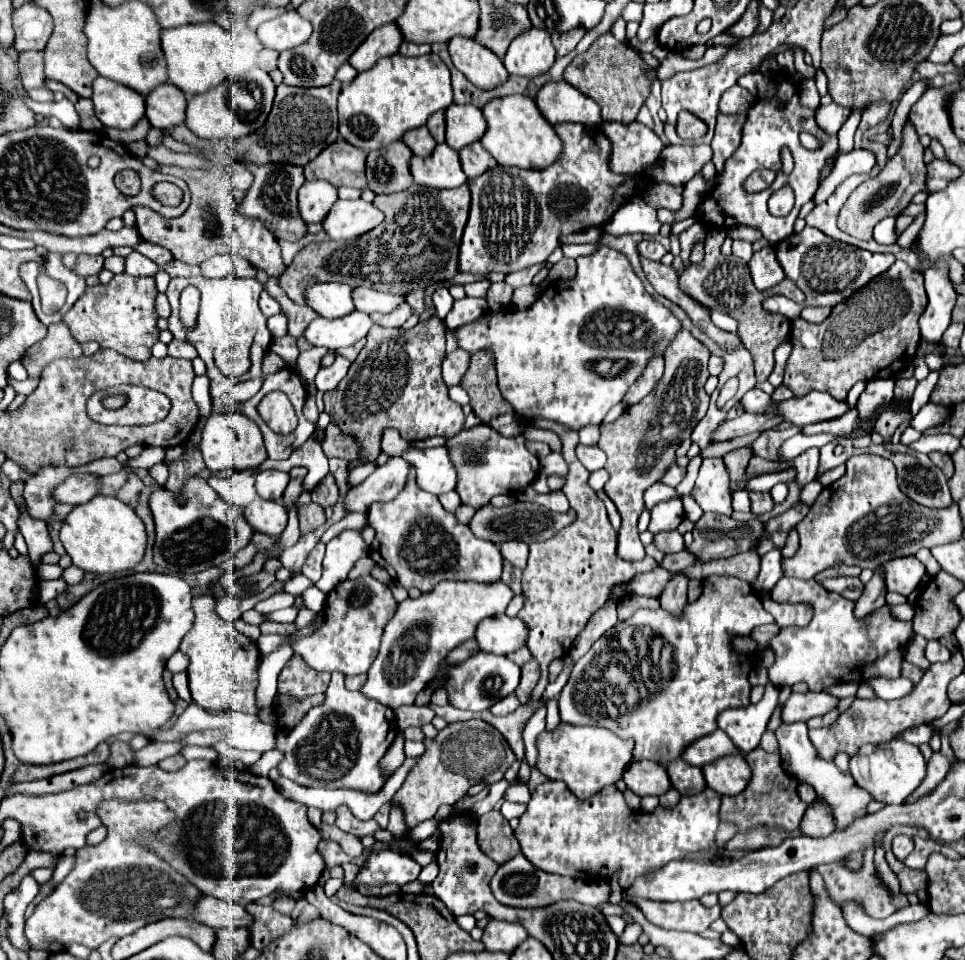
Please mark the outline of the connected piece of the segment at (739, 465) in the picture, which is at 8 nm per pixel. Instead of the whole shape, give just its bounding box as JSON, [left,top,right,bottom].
[724,446,752,490]

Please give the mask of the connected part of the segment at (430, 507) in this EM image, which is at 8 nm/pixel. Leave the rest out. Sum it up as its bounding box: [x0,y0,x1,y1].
[368,472,502,592]

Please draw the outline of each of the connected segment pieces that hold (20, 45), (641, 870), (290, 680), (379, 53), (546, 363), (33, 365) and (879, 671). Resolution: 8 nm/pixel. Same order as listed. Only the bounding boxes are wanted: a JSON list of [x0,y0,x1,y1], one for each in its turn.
[[12,2,52,52],[514,782,720,890],[278,654,330,698],[348,24,402,72],[454,246,682,430],[22,324,82,376],[768,578,914,692]]

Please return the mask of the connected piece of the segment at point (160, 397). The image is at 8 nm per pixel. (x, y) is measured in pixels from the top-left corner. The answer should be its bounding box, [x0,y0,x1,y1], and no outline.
[86,384,170,424]

